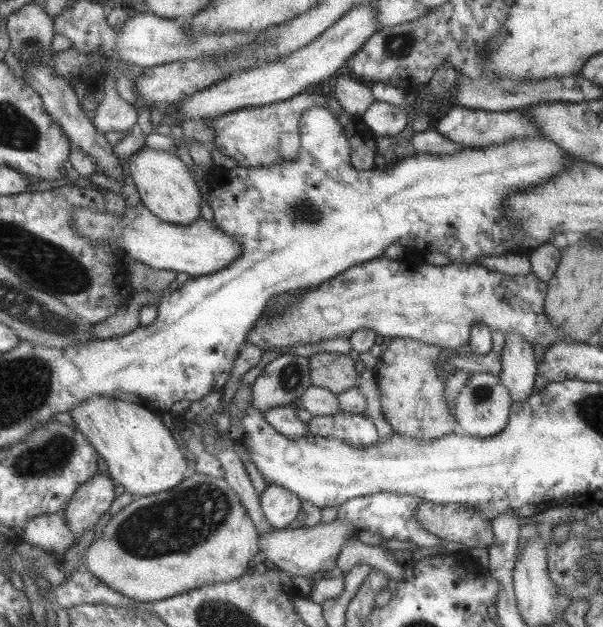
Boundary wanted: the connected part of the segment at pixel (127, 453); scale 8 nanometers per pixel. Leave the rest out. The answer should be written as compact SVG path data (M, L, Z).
M94 396L82 404L70 408L68 414L72 417L75 427L97 450L97 454L104 458L108 465L108 473L112 480L124 486L133 496L148 496L168 489L174 489L182 480L186 480L192 471L191 463L184 458L184 449L176 443L172 431L168 429L161 418L161 413L138 406L138 404L124 402L120 398L102 398Z

